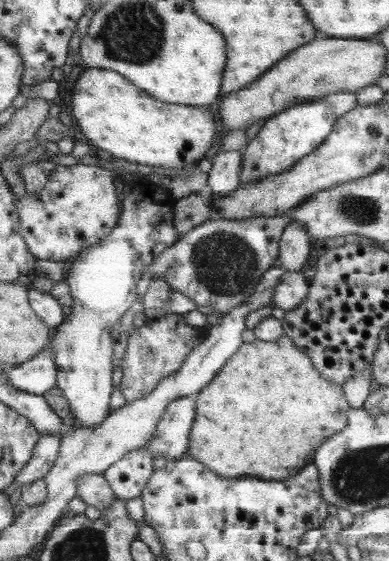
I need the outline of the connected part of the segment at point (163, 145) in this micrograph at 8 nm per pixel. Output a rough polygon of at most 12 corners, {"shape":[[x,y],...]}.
{"shape":[[86,67],[71,105],[117,160],[197,170],[219,139],[207,107],[157,101]]}

